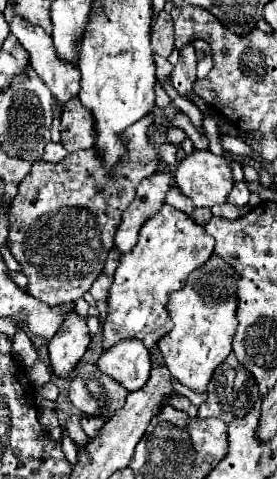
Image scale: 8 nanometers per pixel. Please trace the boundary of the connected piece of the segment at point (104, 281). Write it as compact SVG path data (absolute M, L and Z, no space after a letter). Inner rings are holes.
M101 273L99 275L99 279L91 285L91 289L89 289L89 293L93 295L93 299L107 299L107 291L109 291L109 287L111 287L111 277L109 275L105 275L105 273Z

